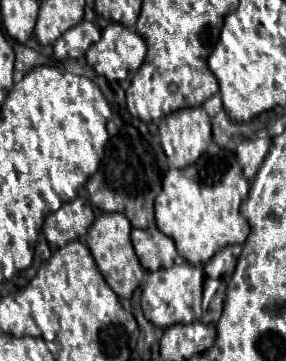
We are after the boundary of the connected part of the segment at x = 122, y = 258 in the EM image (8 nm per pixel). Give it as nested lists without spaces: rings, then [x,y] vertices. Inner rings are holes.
[[[121,212],[101,214],[99,218],[95,218],[93,226],[87,232],[87,246],[89,246],[89,250],[97,262],[97,268],[105,276],[111,290],[121,298],[131,298],[133,290],[139,286],[139,282],[143,280],[143,274],[145,274],[141,264],[139,264],[139,258],[135,256],[129,234],[131,234],[131,222]]]

